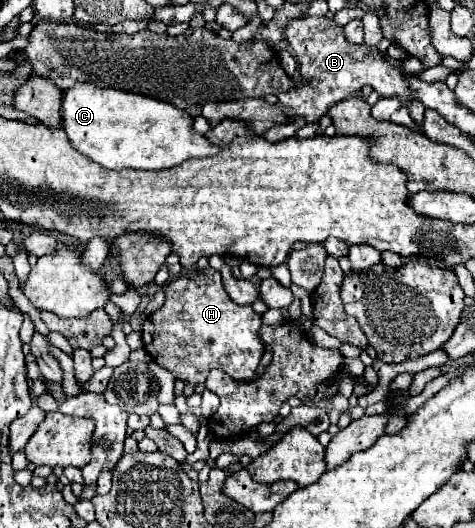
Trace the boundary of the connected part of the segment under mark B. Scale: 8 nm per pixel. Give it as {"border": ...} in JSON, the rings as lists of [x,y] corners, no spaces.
{"border":[[[328,17],[294,19],[284,29],[284,35],[298,59],[302,81],[288,93],[280,93],[278,99],[282,105],[294,107],[296,115],[304,115],[308,123],[318,121],[322,115],[328,113],[332,105],[352,97],[364,85],[370,85],[374,91],[380,93],[380,97],[398,97],[402,103],[408,105],[416,101],[416,97],[410,93],[408,81],[402,77],[402,73],[398,73],[396,67],[392,67],[386,61],[386,57],[376,47],[354,45],[346,41],[342,27],[338,27],[332,19]]]}

